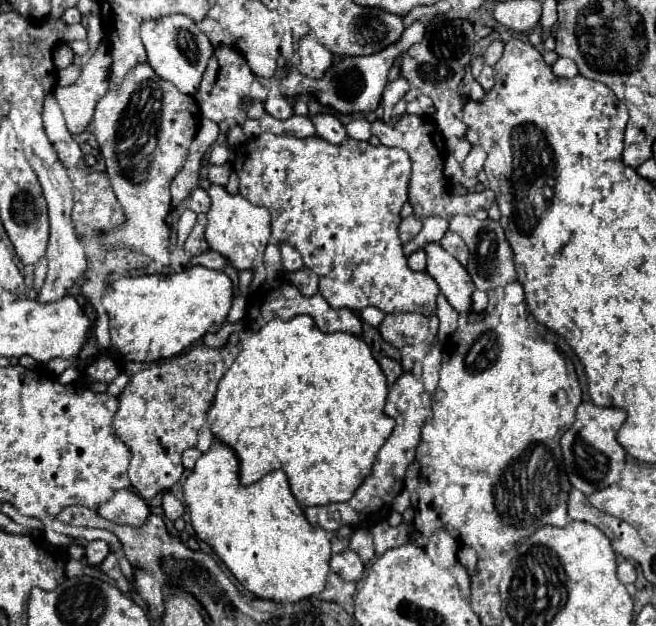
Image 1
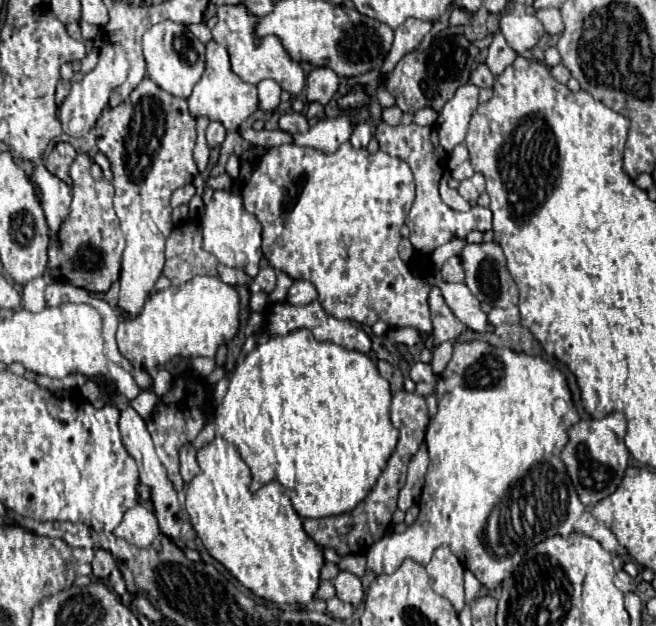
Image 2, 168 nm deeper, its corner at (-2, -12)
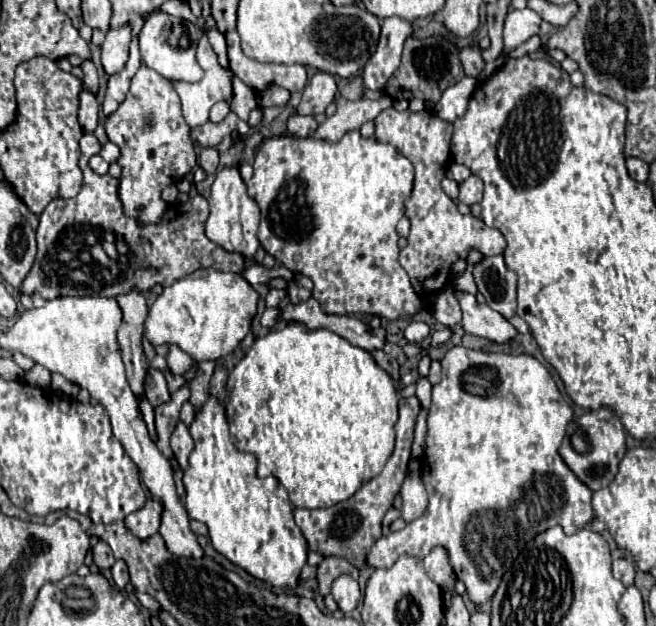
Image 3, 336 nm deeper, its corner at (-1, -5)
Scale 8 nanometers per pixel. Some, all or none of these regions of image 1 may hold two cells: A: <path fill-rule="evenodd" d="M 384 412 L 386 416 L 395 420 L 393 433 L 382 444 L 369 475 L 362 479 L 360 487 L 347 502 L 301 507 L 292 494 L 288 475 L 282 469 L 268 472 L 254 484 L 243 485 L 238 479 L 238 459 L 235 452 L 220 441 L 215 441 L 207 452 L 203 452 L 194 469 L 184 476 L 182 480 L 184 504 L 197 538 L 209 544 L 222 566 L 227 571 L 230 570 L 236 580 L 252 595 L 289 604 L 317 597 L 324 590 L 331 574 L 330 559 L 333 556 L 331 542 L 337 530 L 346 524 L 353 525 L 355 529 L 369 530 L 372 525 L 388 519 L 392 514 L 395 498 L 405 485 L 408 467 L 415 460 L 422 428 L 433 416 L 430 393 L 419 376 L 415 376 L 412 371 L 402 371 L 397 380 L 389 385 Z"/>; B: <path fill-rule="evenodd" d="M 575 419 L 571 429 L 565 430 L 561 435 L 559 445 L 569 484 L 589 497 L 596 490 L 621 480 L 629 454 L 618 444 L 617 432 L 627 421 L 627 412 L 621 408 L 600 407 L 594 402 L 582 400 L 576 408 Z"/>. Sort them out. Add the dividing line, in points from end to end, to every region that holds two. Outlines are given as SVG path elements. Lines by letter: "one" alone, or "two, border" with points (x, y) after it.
A: two, border (304, 508), (304, 514), (307, 519), (316, 526), (321, 526), (333, 534)
B: one

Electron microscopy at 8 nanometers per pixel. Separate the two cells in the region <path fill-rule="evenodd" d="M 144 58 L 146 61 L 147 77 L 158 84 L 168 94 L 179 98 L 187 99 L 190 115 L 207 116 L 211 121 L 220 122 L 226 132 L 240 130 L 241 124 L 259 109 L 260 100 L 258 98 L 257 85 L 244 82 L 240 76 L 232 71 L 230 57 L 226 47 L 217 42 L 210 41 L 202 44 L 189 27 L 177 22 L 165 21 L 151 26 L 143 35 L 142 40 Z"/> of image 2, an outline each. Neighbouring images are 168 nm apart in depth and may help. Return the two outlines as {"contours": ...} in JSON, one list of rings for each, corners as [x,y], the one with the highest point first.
{"contours":[[[[165,21],[151,26],[143,35],[144,58],[147,77],[158,84],[168,94],[187,99],[194,85],[202,77],[205,70],[205,44],[202,44],[189,27],[177,22]]],[[[214,41],[208,42],[205,47],[205,70],[187,98],[190,115],[196,117],[200,114],[207,116],[211,121],[220,122],[226,132],[239,131],[241,124],[259,109],[257,85],[244,82],[232,71],[226,47]]]]}

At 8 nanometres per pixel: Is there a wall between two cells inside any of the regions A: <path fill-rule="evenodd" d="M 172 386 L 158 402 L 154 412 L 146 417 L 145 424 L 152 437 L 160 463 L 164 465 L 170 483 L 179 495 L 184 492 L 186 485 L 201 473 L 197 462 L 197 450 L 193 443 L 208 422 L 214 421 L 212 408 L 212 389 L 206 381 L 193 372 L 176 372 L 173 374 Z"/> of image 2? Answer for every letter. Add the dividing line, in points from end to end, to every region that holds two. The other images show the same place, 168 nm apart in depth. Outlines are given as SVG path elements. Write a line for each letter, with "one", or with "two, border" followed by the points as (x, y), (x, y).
A: two, border (192, 444), (187, 443), (178, 454), (178, 471), (185, 485)

